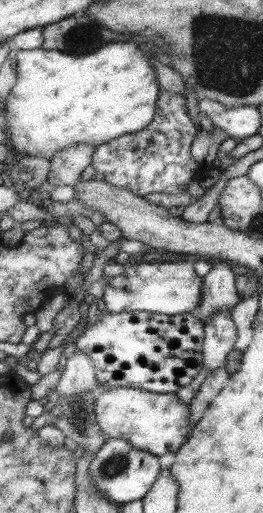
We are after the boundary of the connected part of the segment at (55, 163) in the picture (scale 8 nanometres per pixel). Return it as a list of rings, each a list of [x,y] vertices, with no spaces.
[[[79,144],[55,154],[49,160],[47,184],[50,187],[74,186],[81,178],[82,171],[91,163],[93,149],[91,146]]]

